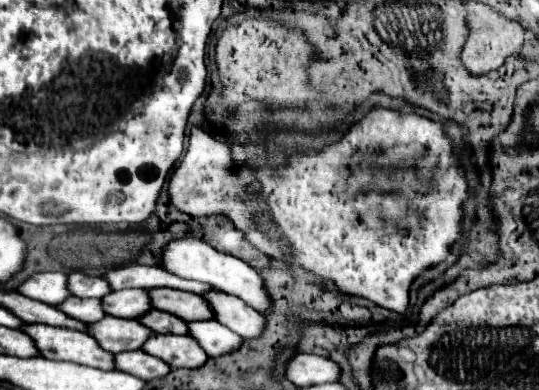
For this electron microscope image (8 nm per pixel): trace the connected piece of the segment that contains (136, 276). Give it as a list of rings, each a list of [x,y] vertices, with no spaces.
[[[128,264],[122,268],[110,270],[106,276],[106,281],[113,291],[128,288],[176,288],[176,290],[186,290],[194,294],[206,294],[206,292],[218,292],[216,288],[208,288],[204,282],[196,280],[184,280],[178,278],[176,274],[164,270],[162,266],[142,266],[142,264]]]

